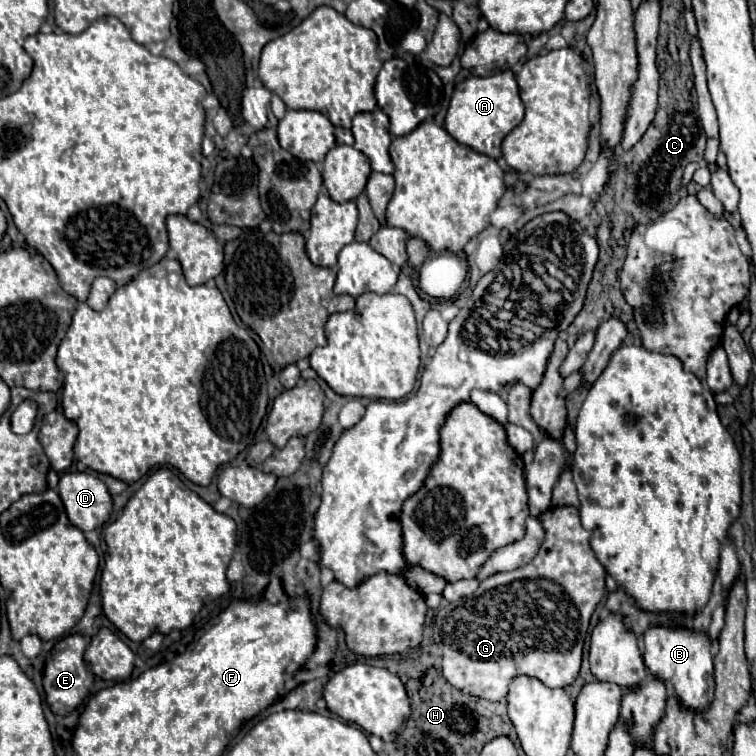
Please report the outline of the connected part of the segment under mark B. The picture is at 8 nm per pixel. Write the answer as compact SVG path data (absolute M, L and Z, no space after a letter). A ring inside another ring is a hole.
M651 628L645 632L645 666L649 674L671 688L671 694L679 704L693 712L709 710L713 702L713 656L707 634L691 632L685 628Z

